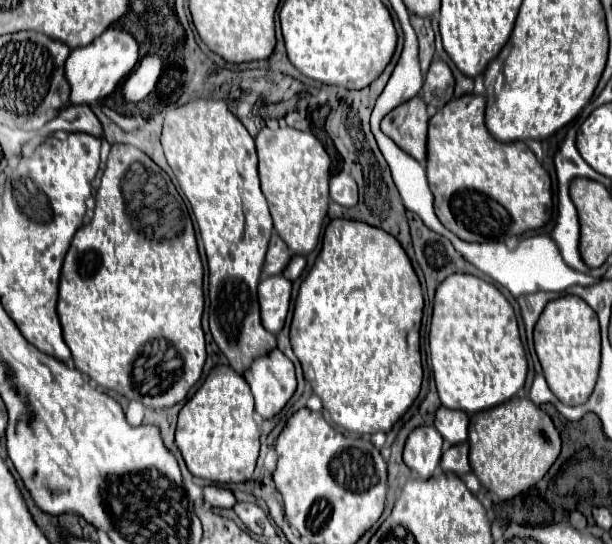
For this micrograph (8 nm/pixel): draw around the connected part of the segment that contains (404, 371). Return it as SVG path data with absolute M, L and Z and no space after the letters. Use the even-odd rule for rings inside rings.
M333 219L323 233L321 253L301 283L291 321L293 351L301 361L305 379L313 387L313 393L323 399L323 409L331 415L333 423L347 431L373 435L377 431L391 431L405 415L417 399L423 381L419 345L421 317L421 283L401 243L387 231L363 221Z

